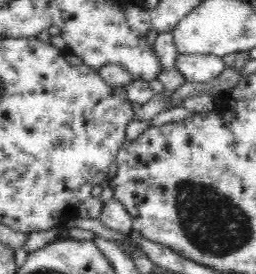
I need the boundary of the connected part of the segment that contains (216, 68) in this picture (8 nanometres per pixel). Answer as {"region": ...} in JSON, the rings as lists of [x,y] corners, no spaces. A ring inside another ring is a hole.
{"region":[[[183,55],[177,57],[176,69],[185,76],[186,81],[209,83],[221,75],[225,63],[215,55]]]}

